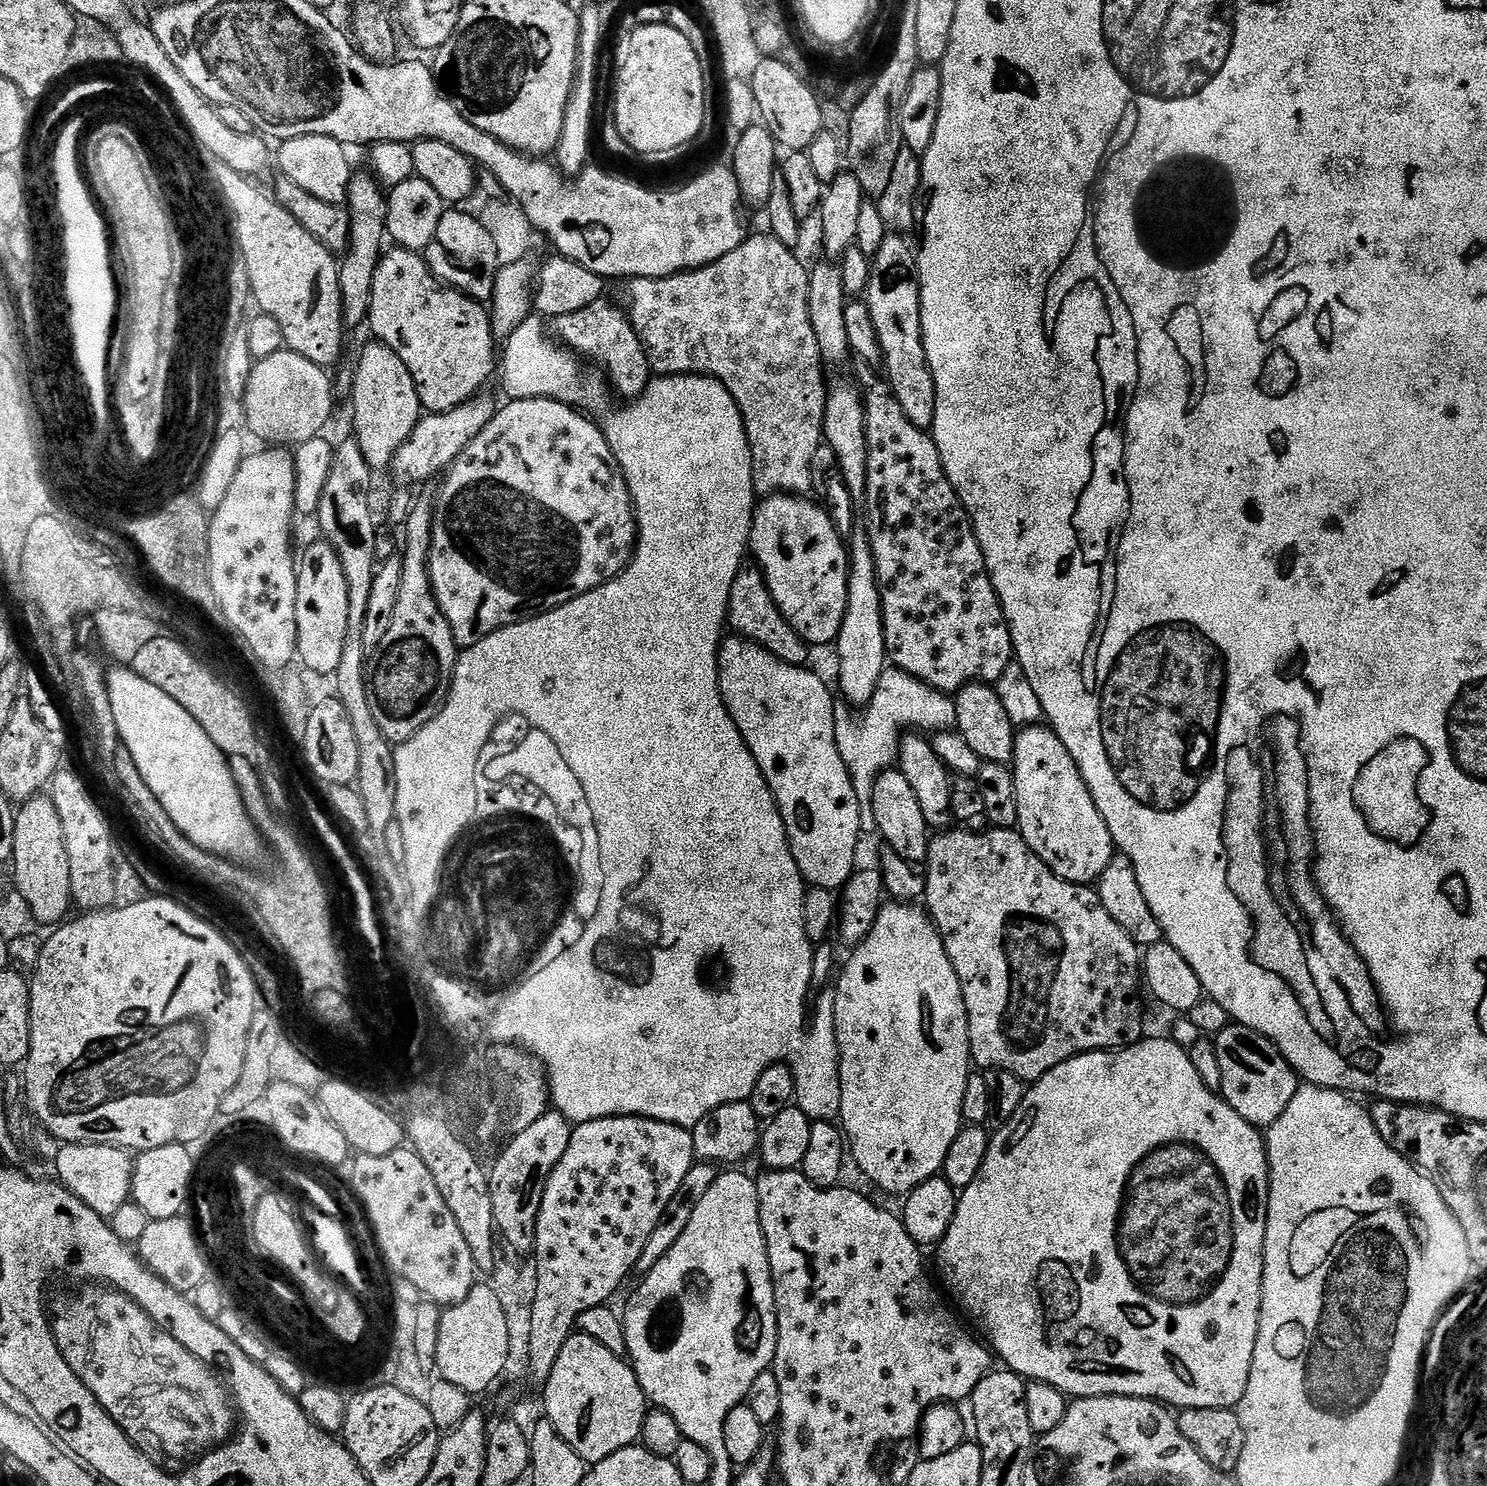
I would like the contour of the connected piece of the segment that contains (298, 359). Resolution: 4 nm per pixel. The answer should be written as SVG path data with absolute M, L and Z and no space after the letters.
M287 350L252 365L248 390L242 397L248 415L247 431L272 446L299 446L325 431L332 416L334 384L329 373L314 362Z

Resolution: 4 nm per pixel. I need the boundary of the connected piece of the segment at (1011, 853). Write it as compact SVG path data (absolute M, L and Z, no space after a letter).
M995 826L981 832L956 831L944 830L931 837L926 861L928 872L926 871L924 881L923 903L946 946L946 954L962 986L962 994L968 1011L973 1065L980 1070L993 1068L1010 1070L1010 1074L1014 1074L1022 1081L1035 1082L1041 1080L1050 1070L1062 1066L1076 1056L1087 1052L1107 1052L1117 1048L1128 1048L1131 1044L1137 1044L1145 1035L1144 1008L1140 1005L1142 952L1132 941L1130 934L1126 934L1126 930L1122 930L1122 926L1118 926L1118 922L1114 922L1114 918L1106 914L1100 901L1099 891L1087 884L1075 884L1058 878L1058 874L1054 874L1050 866L1046 866L1046 862L1042 862L1042 858L1038 858L1038 854L1030 850L1028 843L1020 837L1019 831Z

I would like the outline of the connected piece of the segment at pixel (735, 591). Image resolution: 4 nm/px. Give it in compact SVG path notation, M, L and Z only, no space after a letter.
M745 566L740 569L738 578L734 578L734 586L730 586L727 623L735 635L754 641L770 654L777 656L782 662L801 666L809 663L807 661L808 652L810 652L809 645L805 644L798 630L790 626L788 619L774 602L763 571L759 567Z

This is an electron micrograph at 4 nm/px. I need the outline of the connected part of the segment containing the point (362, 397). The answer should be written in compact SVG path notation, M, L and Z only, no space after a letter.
M371 342L364 348L360 361L354 364L352 377L352 424L356 427L354 439L366 457L366 462L374 470L391 469L392 459L398 450L414 434L422 419L422 409L414 378L406 370L406 362L390 350L390 346Z

